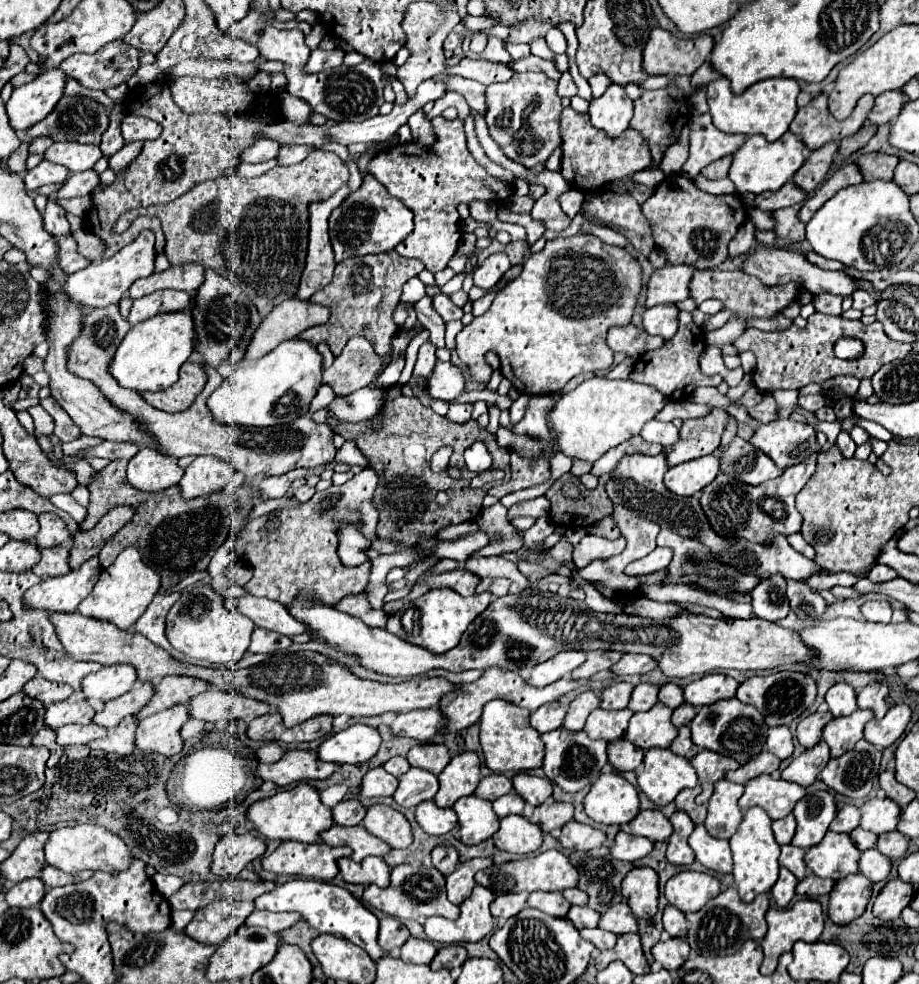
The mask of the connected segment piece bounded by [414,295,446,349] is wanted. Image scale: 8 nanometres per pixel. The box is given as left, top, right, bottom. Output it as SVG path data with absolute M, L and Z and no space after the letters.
M426 295L422 297L420 301L414 303L414 311L416 311L416 317L418 321L430 331L430 343L436 347L436 349L444 349L444 321L442 317L434 311L432 307L432 299Z

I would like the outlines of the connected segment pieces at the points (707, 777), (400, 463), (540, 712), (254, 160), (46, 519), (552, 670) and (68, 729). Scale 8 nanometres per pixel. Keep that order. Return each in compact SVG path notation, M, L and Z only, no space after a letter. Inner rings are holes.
M702 749L694 759L692 765L698 773L698 785L702 787L702 793L696 797L698 803L706 803L712 795L712 785L726 775L730 769L738 769L738 763L732 757L718 755L714 751Z
M400 395L394 401L386 401L380 415L382 415L380 429L370 427L372 419L360 423L346 423L346 421L336 421L332 415L328 415L328 423L334 427L334 431L342 435L346 441L354 441L356 445L360 445L362 453L370 457L370 465L376 467L378 475L382 477L374 493L374 503L380 509L378 535L406 541L406 545L416 545L420 533L424 533L426 537L434 537L440 527L476 519L482 511L484 495L482 491L470 487L472 473L466 469L462 453L478 439L484 441L488 445L488 451L492 453L492 447L498 445L496 435L492 435L488 429L480 431L478 421L474 419L466 423L452 423L446 417L434 413L430 407L422 405L420 399L406 397L406 395ZM442 445L452 445L454 449L452 463L456 463L456 467L462 471L462 479L452 479L448 473L432 473L430 457ZM412 447L422 447L424 457L420 457L418 461L416 457L406 457L406 449ZM440 489L448 491L450 495L450 503L446 509L440 509L434 501L436 491Z
M550 701L546 705L542 705L540 709L536 709L530 717L532 721L532 727L540 733L546 733L546 731L552 731L552 729L558 729L562 727L562 721L564 721L564 707L558 703L558 701Z
M262 139L244 150L240 159L244 163L257 164L276 158L281 145L268 139Z
M40 513L38 521L40 521L40 531L36 535L36 543L40 549L62 545L70 539L64 519L60 519L56 513Z
M562 651L550 661L536 665L528 677L528 683L534 687L546 687L562 677L568 677L578 665L586 661L586 651Z
M94 723L90 725L64 725L62 729L56 731L56 741L58 745L66 747L66 745L84 745L84 743L90 743L94 739L102 739L106 737L106 729L104 727L98 727Z

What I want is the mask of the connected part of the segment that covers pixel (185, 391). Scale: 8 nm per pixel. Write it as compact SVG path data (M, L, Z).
M186 361L186 365L182 365L182 373L180 373L180 379L168 387L168 389L162 389L162 391L148 391L148 393L142 393L142 397L162 409L162 411L182 411L182 409L188 409L194 399L200 395L200 391L204 389L206 385L206 371L204 371L204 363L192 363L192 361Z

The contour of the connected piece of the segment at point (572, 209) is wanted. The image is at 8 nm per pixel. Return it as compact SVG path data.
M570 189L568 193L564 193L564 195L560 197L562 211L564 211L568 217L574 217L574 215L580 211L582 201L584 201L584 195L578 193L578 191L574 191L574 189Z

